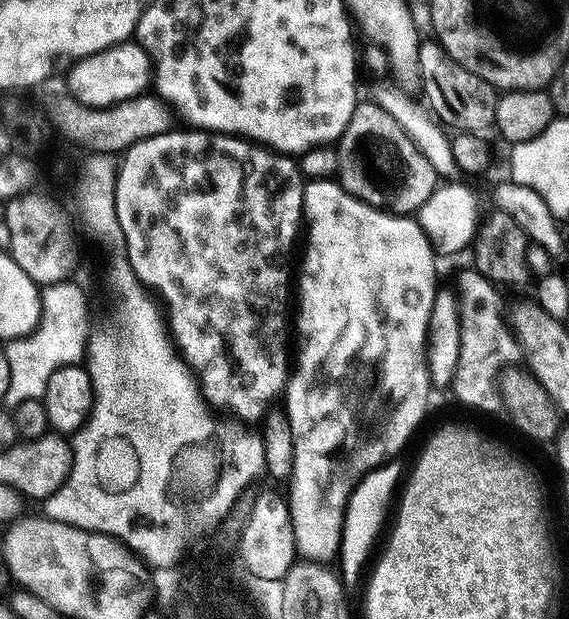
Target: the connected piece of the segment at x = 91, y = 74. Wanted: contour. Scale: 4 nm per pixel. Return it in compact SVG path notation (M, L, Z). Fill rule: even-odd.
M135 42L113 44L92 56L81 56L68 72L67 91L78 102L95 108L108 108L123 100L130 100L145 91L144 86L150 82L150 64L144 49Z

